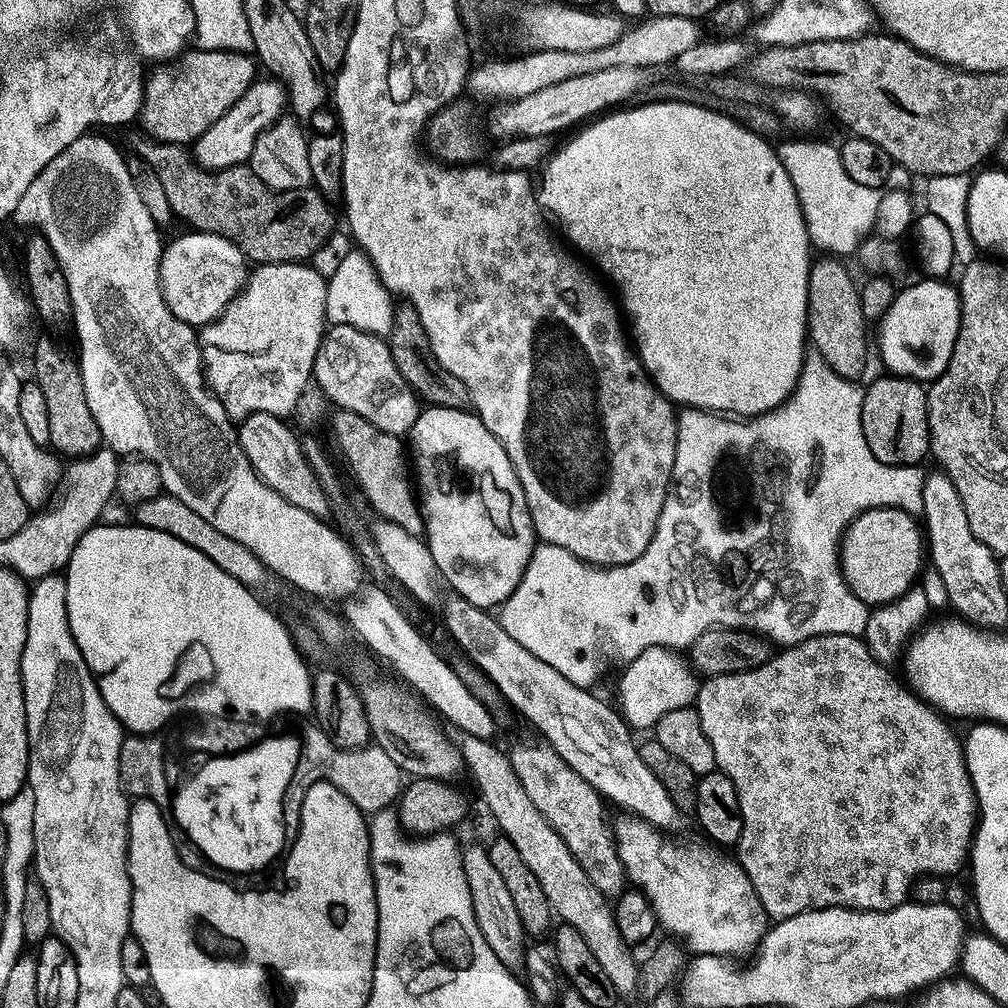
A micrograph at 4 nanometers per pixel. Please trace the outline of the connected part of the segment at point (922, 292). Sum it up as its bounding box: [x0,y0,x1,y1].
[878,278,960,382]

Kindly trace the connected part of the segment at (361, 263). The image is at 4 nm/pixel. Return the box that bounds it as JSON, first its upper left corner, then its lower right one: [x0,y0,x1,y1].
[325,248,396,337]

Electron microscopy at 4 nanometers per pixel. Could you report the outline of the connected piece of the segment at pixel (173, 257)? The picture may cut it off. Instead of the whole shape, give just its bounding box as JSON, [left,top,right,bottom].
[160,232,250,328]

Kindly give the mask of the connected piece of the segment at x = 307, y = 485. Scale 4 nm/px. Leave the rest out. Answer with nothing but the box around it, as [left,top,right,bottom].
[238,412,329,517]

